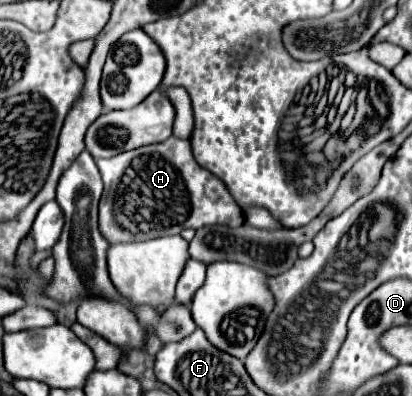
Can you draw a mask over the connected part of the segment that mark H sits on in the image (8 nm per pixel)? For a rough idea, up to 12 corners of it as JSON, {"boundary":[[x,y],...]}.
{"boundary":[[170,136],[96,162],[108,244],[244,224]]}

